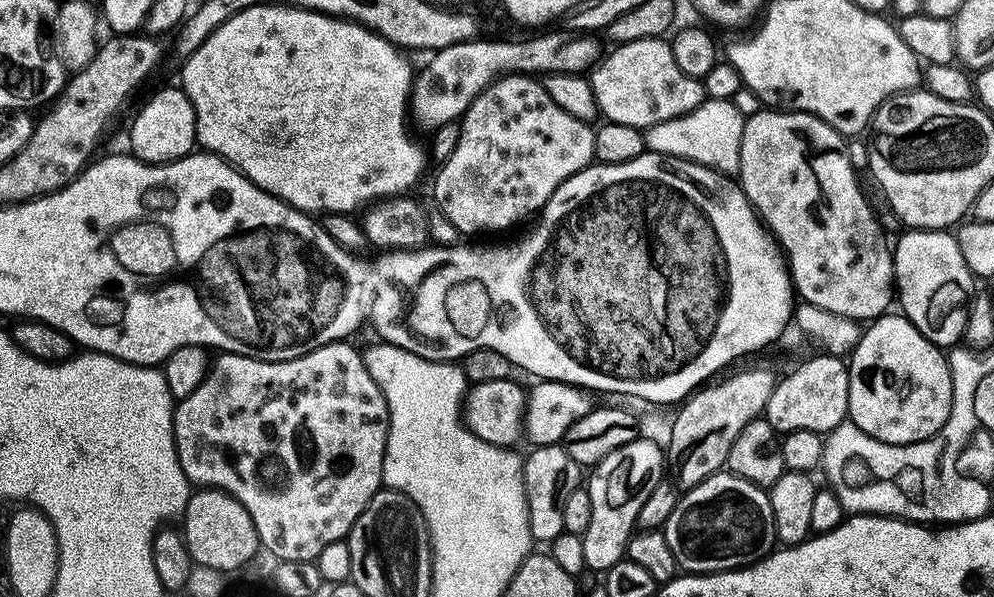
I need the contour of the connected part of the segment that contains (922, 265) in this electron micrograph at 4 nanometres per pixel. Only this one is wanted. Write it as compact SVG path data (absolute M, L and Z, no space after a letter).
M908 230L893 249L898 304L927 340L941 350L957 347L968 328L964 306L974 290L976 278L962 255L957 237L949 231Z

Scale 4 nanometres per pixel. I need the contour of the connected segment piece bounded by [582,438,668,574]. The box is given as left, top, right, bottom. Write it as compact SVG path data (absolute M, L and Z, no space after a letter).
M641 438L616 450L591 473L590 524L582 542L582 554L587 566L600 574L606 574L626 558L630 535L637 527L638 516L654 490L665 479L668 458L659 441Z

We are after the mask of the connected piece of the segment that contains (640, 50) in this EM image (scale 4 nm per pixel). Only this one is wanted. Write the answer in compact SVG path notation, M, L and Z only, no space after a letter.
M642 39L619 45L614 51L590 76L597 111L609 123L645 131L662 122L685 117L707 100L705 83L680 70L667 39Z

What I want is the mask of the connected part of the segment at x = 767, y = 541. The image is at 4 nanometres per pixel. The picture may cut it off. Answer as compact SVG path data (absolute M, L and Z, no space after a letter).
M725 470L717 472L706 482L702 482L699 491L717 492L712 504L696 504L691 508L691 495L683 495L680 503L669 520L663 526L663 533L674 558L685 573L698 576L717 576L719 572L739 572L741 568L750 568L753 564L765 560L777 551L778 541L776 527L774 526L774 510L772 509L771 495L763 487L751 484L732 472Z

